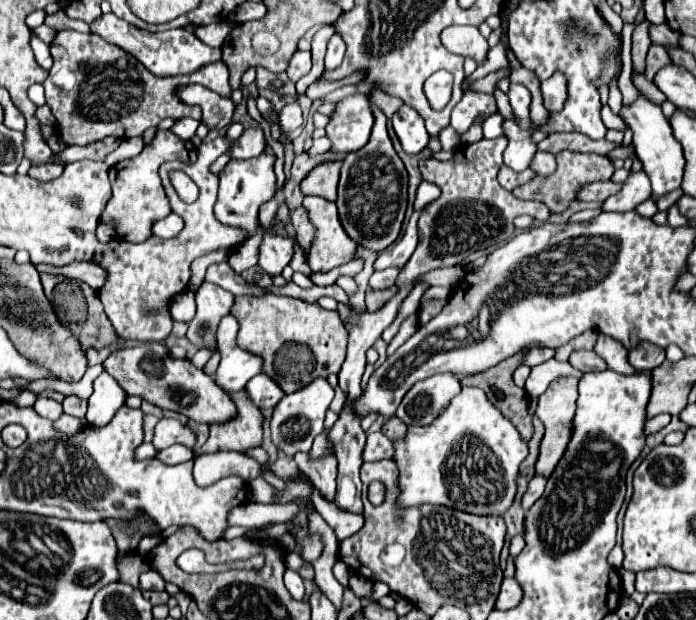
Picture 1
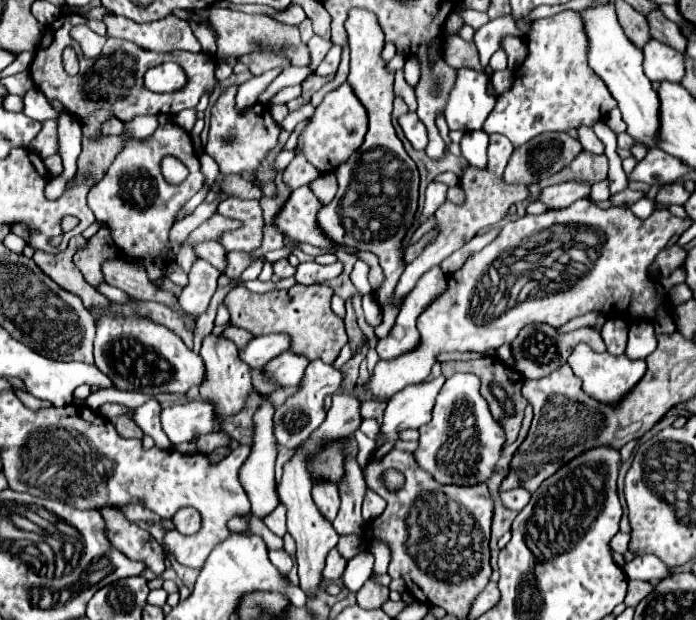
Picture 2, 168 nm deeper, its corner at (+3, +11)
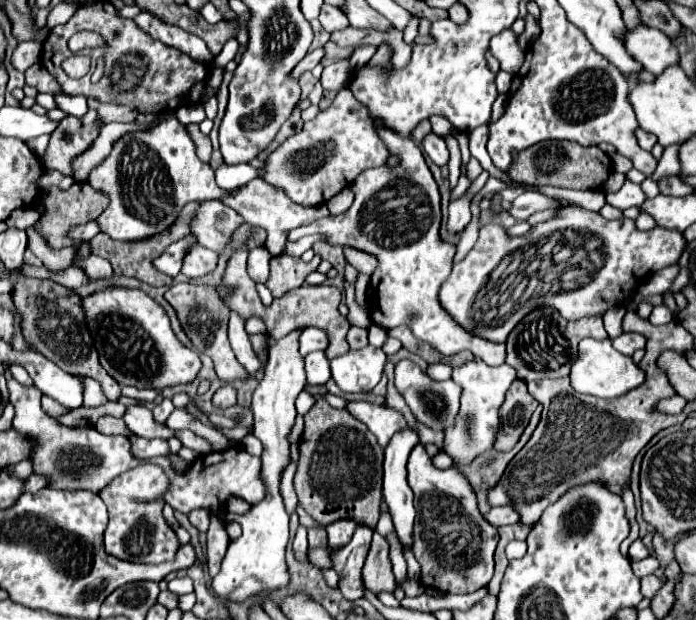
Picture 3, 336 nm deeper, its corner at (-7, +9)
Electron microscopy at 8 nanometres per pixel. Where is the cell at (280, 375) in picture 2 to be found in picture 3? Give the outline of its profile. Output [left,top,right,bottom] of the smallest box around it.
[306,352,330,384]

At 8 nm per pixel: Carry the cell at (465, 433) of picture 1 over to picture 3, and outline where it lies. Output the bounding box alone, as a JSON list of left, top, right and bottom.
[444,358,516,464]

